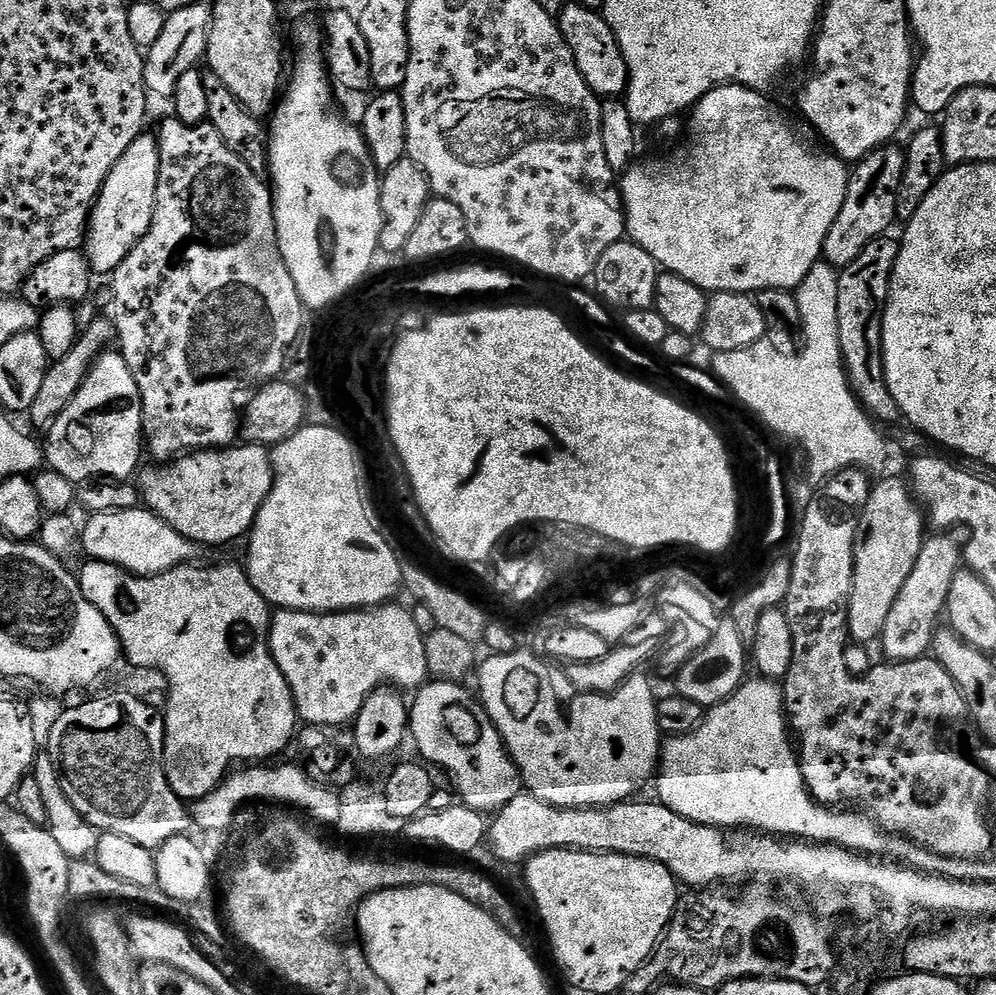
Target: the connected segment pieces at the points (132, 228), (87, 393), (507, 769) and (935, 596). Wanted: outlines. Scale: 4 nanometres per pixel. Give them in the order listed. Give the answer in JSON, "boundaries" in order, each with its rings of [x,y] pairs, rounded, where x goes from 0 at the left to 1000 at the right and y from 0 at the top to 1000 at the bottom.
{"boundaries":[[[[143,135],[135,139],[135,143],[131,143],[131,151],[127,151],[127,155],[118,159],[114,171],[110,171],[88,219],[86,256],[93,274],[112,274],[149,234],[155,219],[160,178],[161,149],[156,136]]],[[[108,352],[98,359],[96,365],[89,370],[88,379],[82,384],[72,403],[64,409],[62,416],[58,416],[58,420],[52,423],[46,437],[48,443],[43,443],[42,449],[47,469],[51,473],[62,476],[62,480],[83,484],[101,480],[129,482],[138,477],[142,469],[141,450],[143,454],[145,417],[135,376],[131,376],[119,353]]],[[[452,683],[427,686],[417,699],[418,705],[415,703],[412,708],[413,743],[418,743],[419,754],[427,760],[425,763],[431,769],[439,768],[440,771],[446,772],[447,778],[454,783],[452,788],[457,799],[464,807],[470,812],[475,812],[477,816],[497,818],[512,806],[516,806],[516,802],[524,795],[522,775],[514,765],[510,751],[506,749],[506,743],[500,738],[496,726],[490,721],[485,707],[469,696],[462,685]]],[[[971,531],[944,533],[936,538],[929,542],[922,565],[918,565],[918,573],[914,573],[914,581],[910,581],[910,589],[906,589],[906,597],[898,601],[898,610],[884,635],[882,650],[888,654],[892,665],[911,667],[914,663],[927,663],[933,658],[936,642],[945,630],[952,610],[954,585],[958,585],[966,573],[968,551],[973,541]]]]}

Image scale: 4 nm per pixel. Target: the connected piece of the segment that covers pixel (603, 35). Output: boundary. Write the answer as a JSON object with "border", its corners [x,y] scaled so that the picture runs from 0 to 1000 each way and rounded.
{"border":[[[581,2],[567,3],[560,17],[562,33],[576,54],[576,62],[592,90],[603,98],[622,98],[631,90],[631,67],[629,58],[616,38],[616,30],[606,20],[605,15],[597,8],[589,8]]]}

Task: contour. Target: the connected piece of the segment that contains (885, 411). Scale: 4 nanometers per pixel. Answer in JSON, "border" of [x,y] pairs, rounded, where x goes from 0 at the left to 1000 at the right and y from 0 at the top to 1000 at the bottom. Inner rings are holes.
{"border":[[[885,239],[873,243],[853,267],[843,273],[841,283],[841,340],[843,358],[851,375],[851,385],[864,410],[881,427],[905,425],[906,419],[894,388],[888,383],[888,349],[886,348],[886,324],[894,291],[894,279],[898,263],[902,259],[903,244],[899,240]]]}

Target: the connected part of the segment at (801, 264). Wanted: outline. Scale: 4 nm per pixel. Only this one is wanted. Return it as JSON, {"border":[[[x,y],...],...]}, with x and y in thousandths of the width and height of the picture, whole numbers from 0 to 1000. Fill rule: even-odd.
{"border":[[[722,84],[717,90],[710,92],[699,108],[694,110],[690,118],[691,125],[689,121],[689,136],[678,146],[680,149],[672,155],[671,161],[644,160],[626,174],[620,185],[622,200],[627,202],[630,240],[645,247],[645,251],[649,251],[649,255],[653,255],[653,259],[657,259],[659,266],[666,272],[681,275],[689,279],[689,283],[697,283],[697,287],[712,295],[717,293],[760,295],[771,289],[802,290],[807,285],[809,275],[813,275],[815,268],[824,260],[829,235],[833,235],[833,227],[837,227],[837,219],[841,219],[845,203],[849,203],[852,166],[838,153],[828,148],[817,136],[814,128],[806,124],[798,125],[793,118],[787,117],[786,111],[781,106],[774,105],[767,96],[770,95],[766,91],[751,88],[747,84]]]}

